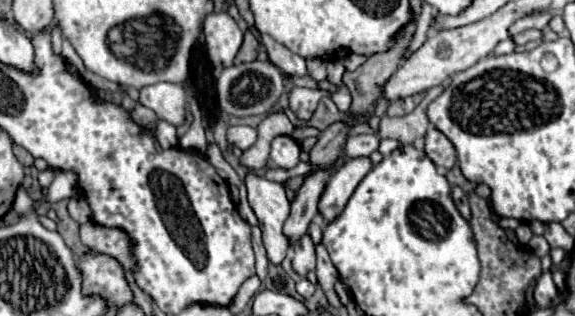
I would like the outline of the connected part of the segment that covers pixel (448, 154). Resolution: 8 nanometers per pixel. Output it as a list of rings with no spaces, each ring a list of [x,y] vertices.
[[[429,128],[425,136],[425,154],[433,160],[435,166],[451,170],[455,164],[455,148],[447,140],[445,134],[441,134],[437,128]]]

